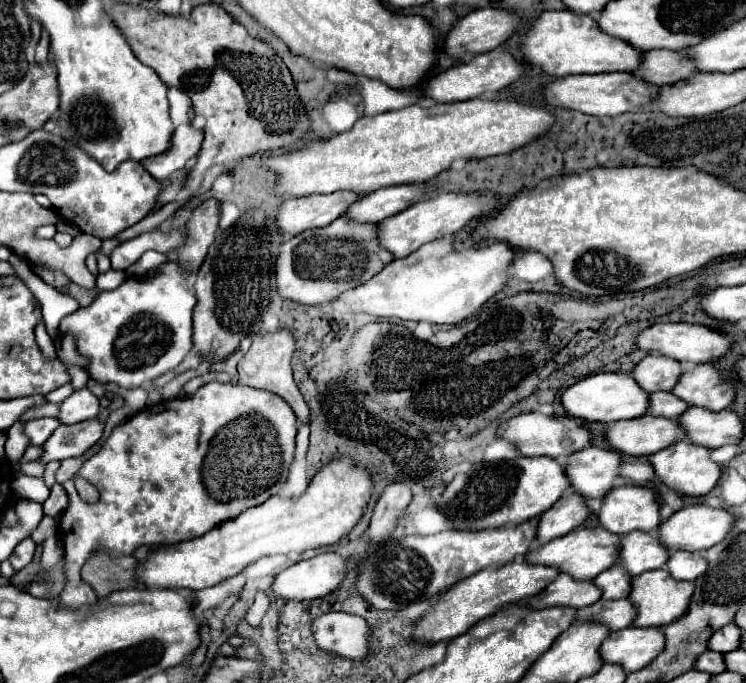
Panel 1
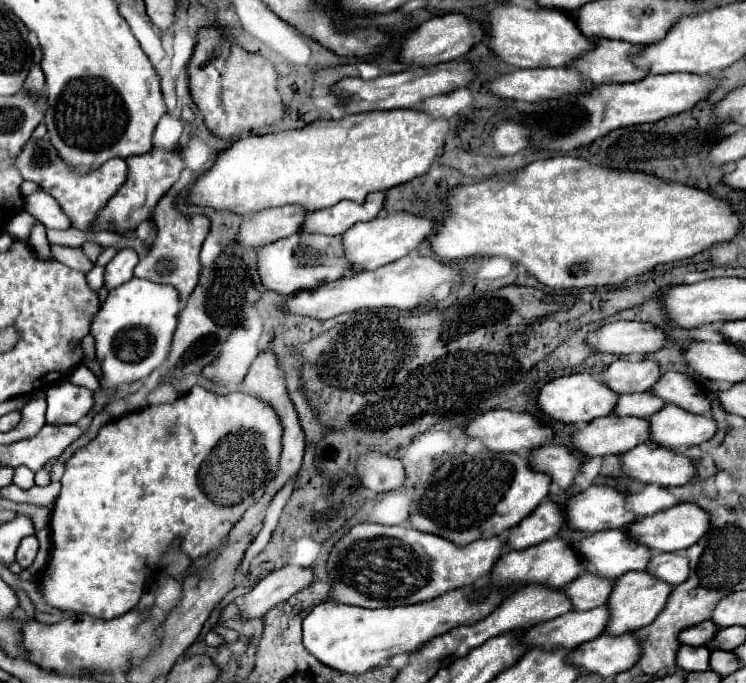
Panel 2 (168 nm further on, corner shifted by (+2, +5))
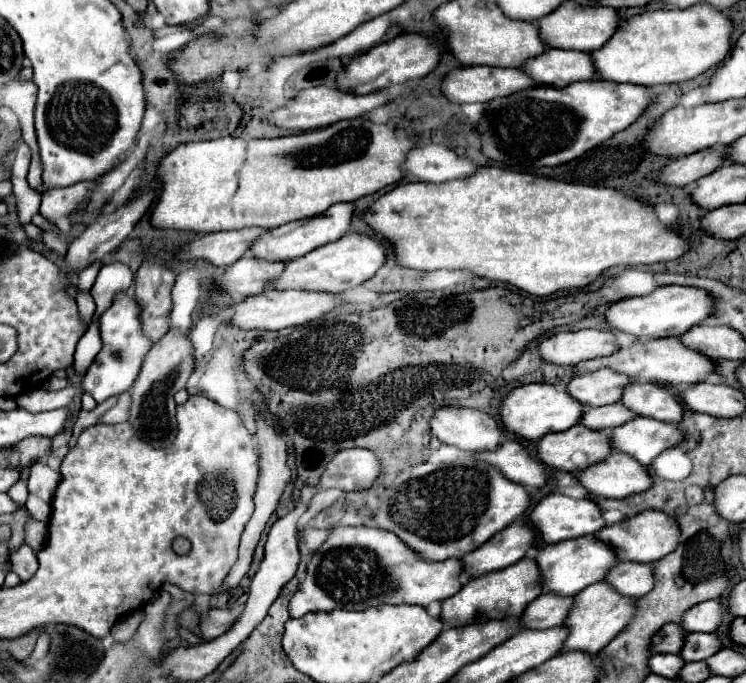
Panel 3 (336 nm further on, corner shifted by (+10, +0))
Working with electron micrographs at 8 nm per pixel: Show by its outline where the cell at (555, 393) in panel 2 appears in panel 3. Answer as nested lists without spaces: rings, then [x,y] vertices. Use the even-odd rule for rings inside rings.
[[[526,384],[514,388],[502,400],[502,420],[506,428],[528,440],[538,440],[550,432],[564,432],[580,422],[580,414],[584,414],[584,406],[572,402],[568,390],[558,390],[554,384]]]

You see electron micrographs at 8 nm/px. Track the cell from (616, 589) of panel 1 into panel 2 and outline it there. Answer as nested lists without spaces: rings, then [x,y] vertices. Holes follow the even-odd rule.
[[[582,573],[564,589],[566,597],[572,603],[574,611],[588,611],[606,603],[606,597],[612,589],[612,581],[596,581],[596,577],[588,577]]]

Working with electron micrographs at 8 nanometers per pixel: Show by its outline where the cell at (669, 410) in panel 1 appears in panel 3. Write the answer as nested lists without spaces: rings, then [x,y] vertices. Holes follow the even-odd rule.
[[[618,402],[612,406],[598,406],[598,408],[588,408],[582,416],[582,424],[590,430],[602,430],[602,428],[616,428],[622,426],[624,422],[630,422],[636,418],[626,406],[620,406]]]

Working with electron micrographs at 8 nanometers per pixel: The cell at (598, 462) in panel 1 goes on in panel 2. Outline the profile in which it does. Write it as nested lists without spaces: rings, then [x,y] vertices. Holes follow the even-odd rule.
[[[540,445],[536,449],[530,449],[526,457],[532,469],[550,475],[550,479],[562,489],[572,485],[572,479],[582,465],[582,459],[574,451],[558,445]]]

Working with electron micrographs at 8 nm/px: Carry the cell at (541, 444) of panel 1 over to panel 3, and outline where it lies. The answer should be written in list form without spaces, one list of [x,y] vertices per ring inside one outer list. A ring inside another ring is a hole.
[[[440,408],[432,416],[430,426],[440,442],[464,452],[496,450],[504,442],[498,422],[490,414],[472,408]]]

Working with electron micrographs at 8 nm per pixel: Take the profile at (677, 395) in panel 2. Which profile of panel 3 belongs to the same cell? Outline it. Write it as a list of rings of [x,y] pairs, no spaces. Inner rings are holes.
[[[634,382],[620,402],[638,416],[650,416],[662,422],[680,422],[684,416],[684,406],[678,396],[660,384]]]

